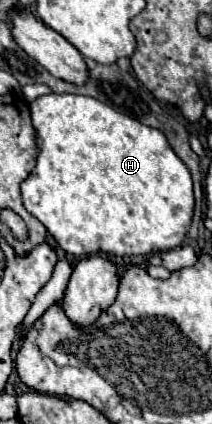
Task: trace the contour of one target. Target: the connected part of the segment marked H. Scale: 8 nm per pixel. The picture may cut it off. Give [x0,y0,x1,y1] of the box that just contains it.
[21,94,193,256]

